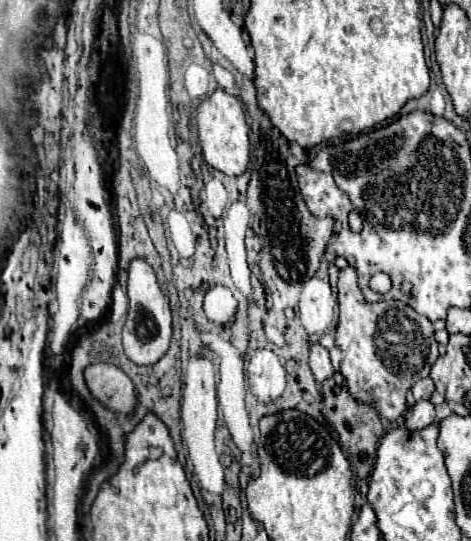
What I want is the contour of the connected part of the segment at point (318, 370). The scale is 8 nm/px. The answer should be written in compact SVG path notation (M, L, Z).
M320 343L310 345L310 369L312 369L318 383L322 383L334 375L334 367L330 363L328 349L324 349Z

